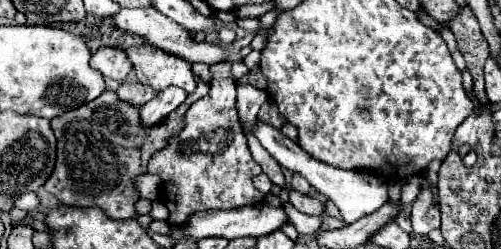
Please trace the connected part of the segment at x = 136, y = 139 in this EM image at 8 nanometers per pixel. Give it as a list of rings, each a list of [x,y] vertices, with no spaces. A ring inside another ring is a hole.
[[[196,78],[196,90],[190,94],[184,104],[180,104],[174,112],[170,112],[164,122],[158,122],[150,130],[140,130],[138,108],[130,108],[130,104],[122,104],[114,92],[102,92],[94,102],[84,104],[76,110],[70,110],[52,120],[52,130],[58,140],[58,158],[50,180],[44,188],[54,194],[66,206],[92,208],[98,206],[110,218],[134,218],[134,204],[138,200],[134,192],[134,178],[142,174],[154,150],[166,144],[172,132],[182,128],[182,116],[188,106],[202,96],[206,96],[210,84],[202,78]]]

